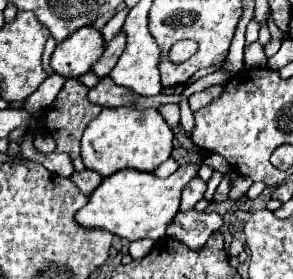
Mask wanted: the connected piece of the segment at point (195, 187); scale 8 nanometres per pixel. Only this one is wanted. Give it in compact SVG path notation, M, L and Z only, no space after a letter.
M195 177L193 181L189 181L189 185L185 185L185 189L181 191L181 209L179 211L193 209L195 203L199 199L203 199L205 189L207 189L207 183L201 177Z

